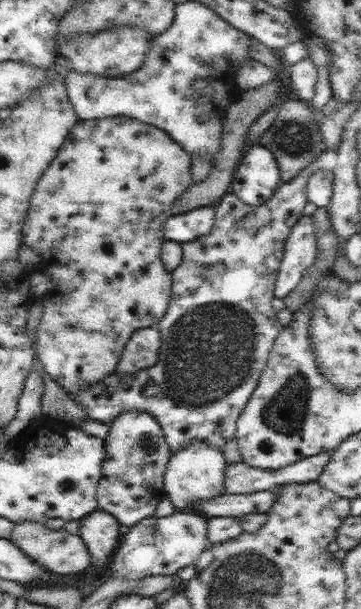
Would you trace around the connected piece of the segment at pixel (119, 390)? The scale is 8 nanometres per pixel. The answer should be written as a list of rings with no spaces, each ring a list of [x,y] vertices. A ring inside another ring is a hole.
[[[319,156],[289,182],[280,180],[274,195],[262,205],[249,206],[230,191],[221,197],[215,207],[212,229],[195,240],[181,243],[182,261],[171,271],[173,286],[170,304],[165,316],[155,326],[163,338],[158,361],[136,372],[114,372],[73,394],[75,400],[87,409],[89,418],[109,424],[124,410],[148,412],[159,422],[173,453],[187,449],[197,439],[205,439],[211,447],[222,451],[225,442],[235,437],[239,415],[266,367],[275,339],[284,329],[277,320],[271,300],[276,297],[274,288],[287,237],[293,226],[304,217],[303,211],[308,201],[307,183],[317,168],[315,164],[318,159]],[[146,382],[155,382],[155,386],[159,386],[152,397],[143,395]]]

